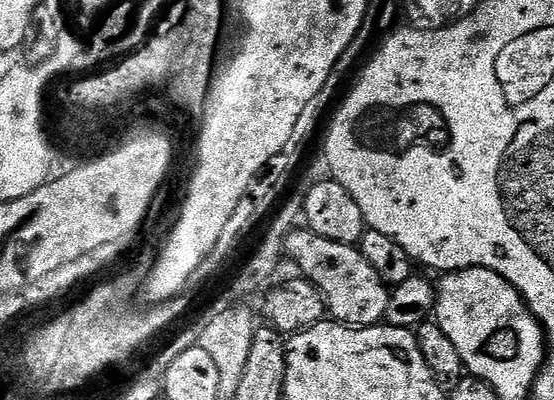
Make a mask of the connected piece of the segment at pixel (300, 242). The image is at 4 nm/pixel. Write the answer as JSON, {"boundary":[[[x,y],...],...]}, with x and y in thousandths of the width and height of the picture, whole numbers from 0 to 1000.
{"boundary":[[[560,575],[545,578],[523,580],[514,640],[540,668],[538,688],[560,700],[561,713],[583,740],[596,798],[637,820],[682,813],[697,793],[706,735],[681,675],[659,655],[643,613],[594,605],[594,595],[579,595]]]}

